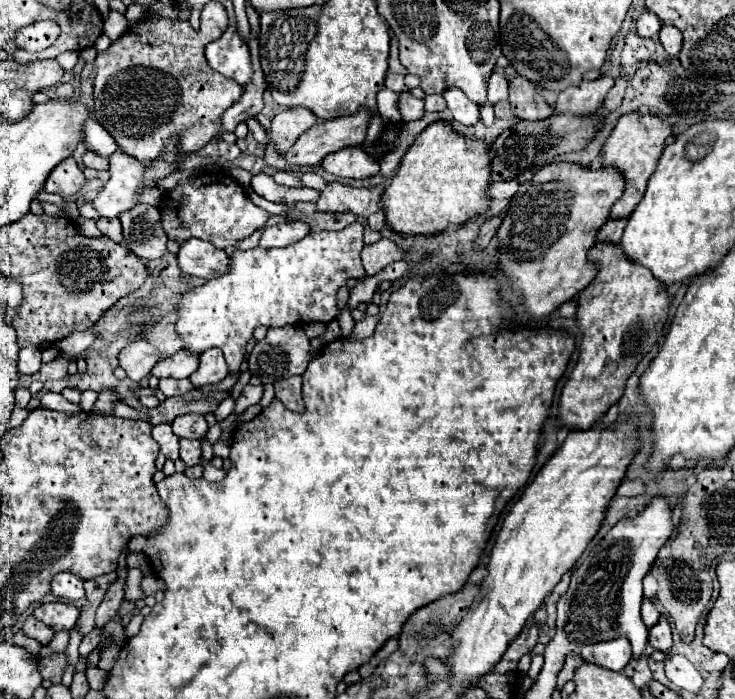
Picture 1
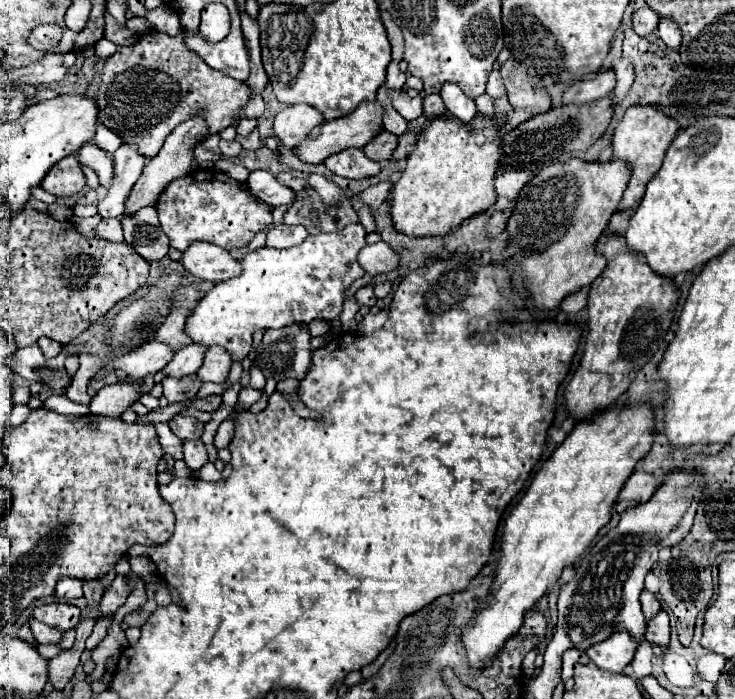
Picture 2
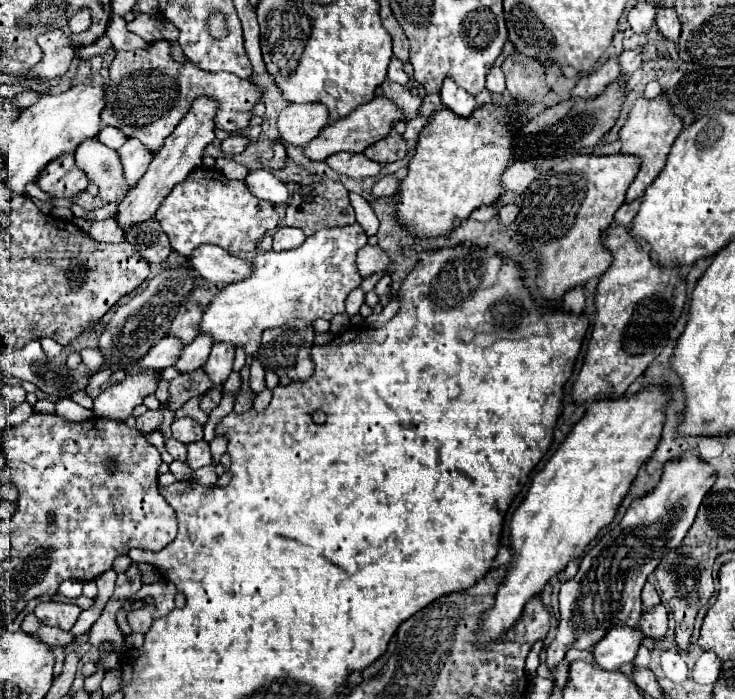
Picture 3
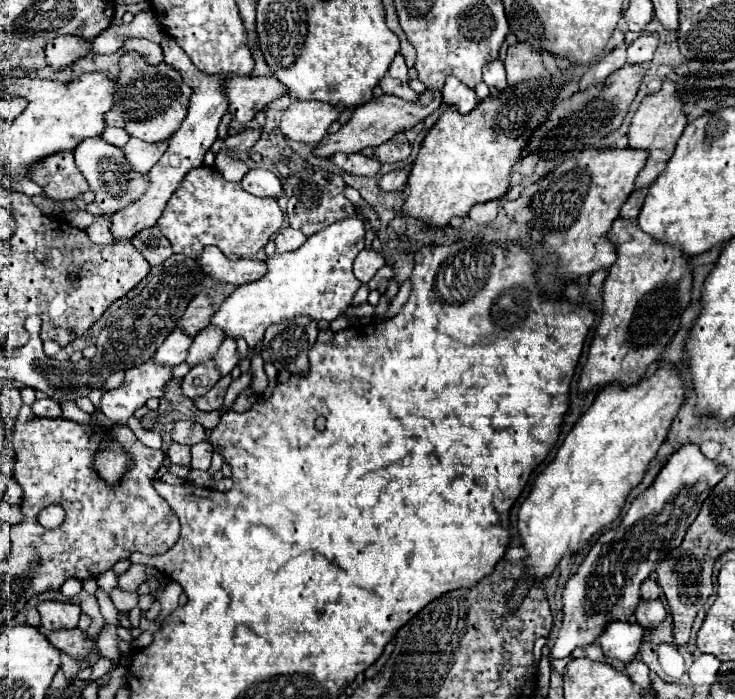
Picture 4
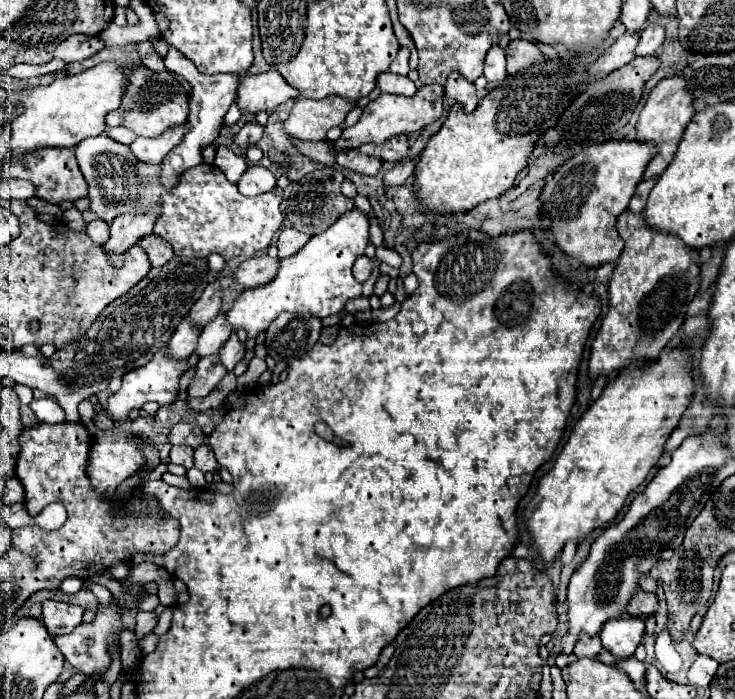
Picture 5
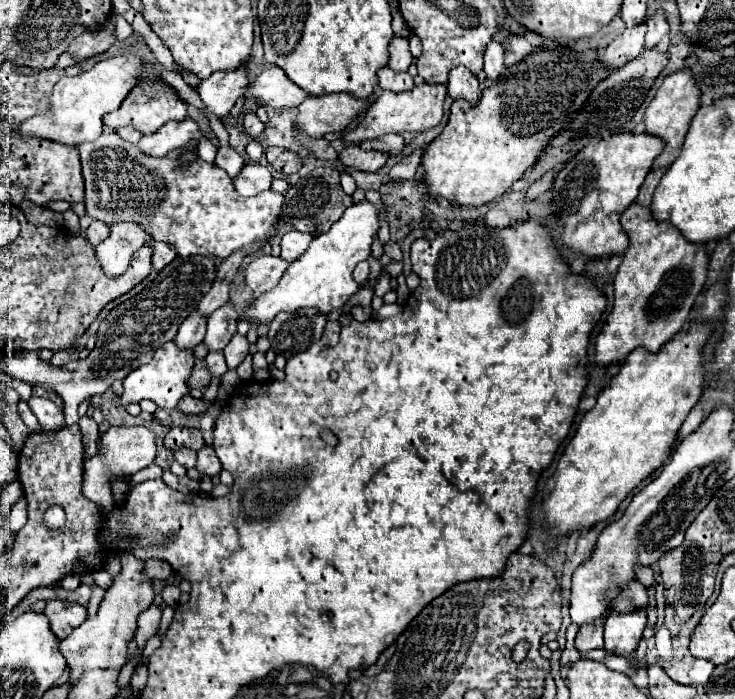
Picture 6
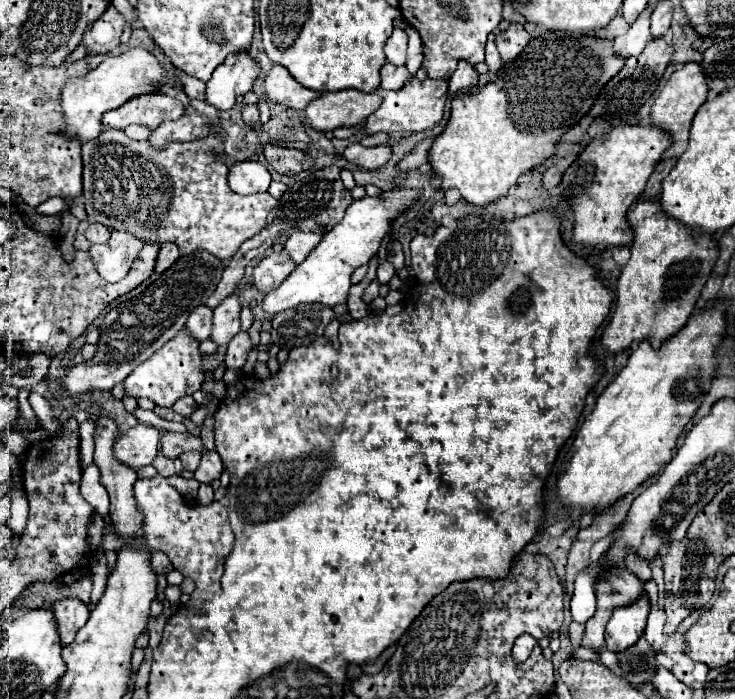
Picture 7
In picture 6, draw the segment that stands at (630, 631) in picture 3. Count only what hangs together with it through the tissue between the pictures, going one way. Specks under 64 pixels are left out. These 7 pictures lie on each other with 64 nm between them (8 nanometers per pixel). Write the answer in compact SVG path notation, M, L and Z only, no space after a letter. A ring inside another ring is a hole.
M612 612L604 622L604 648L610 654L630 656L634 654L644 628L646 628L646 612L630 612L630 614Z

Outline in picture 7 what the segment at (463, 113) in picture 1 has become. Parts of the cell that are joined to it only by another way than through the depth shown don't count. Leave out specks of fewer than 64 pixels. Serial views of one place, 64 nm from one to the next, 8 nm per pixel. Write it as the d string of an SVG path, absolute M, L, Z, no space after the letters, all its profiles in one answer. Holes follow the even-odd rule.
M462 60L448 80L450 94L462 96L462 94L468 94L468 92L476 90L476 86L478 86L478 72L468 62Z

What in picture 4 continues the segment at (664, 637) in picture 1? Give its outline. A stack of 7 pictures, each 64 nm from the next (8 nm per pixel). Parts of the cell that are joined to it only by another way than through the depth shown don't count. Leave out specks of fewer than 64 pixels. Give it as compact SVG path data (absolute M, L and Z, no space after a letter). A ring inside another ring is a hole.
M642 600L640 610L636 610L636 622L644 630L656 630L658 626L662 626L664 618L666 618L666 610L660 600L650 600L650 602Z

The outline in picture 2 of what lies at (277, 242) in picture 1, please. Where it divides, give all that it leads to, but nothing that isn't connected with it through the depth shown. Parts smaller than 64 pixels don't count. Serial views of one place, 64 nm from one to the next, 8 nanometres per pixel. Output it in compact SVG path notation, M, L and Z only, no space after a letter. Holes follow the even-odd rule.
M276 224L268 230L266 234L266 246L270 248L292 248L308 236L308 230L298 224L298 226L288 226L288 224Z

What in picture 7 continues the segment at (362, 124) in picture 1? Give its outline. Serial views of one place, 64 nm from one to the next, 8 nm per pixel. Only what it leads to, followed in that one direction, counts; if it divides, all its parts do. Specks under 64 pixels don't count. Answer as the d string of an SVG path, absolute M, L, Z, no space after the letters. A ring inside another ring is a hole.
M412 78L412 84L406 84L404 90L386 92L380 108L368 116L364 132L366 134L378 134L378 132L412 134L412 132L422 132L422 130L434 128L442 120L446 98L448 98L448 84L446 82L438 82L438 80L420 82L420 80Z

